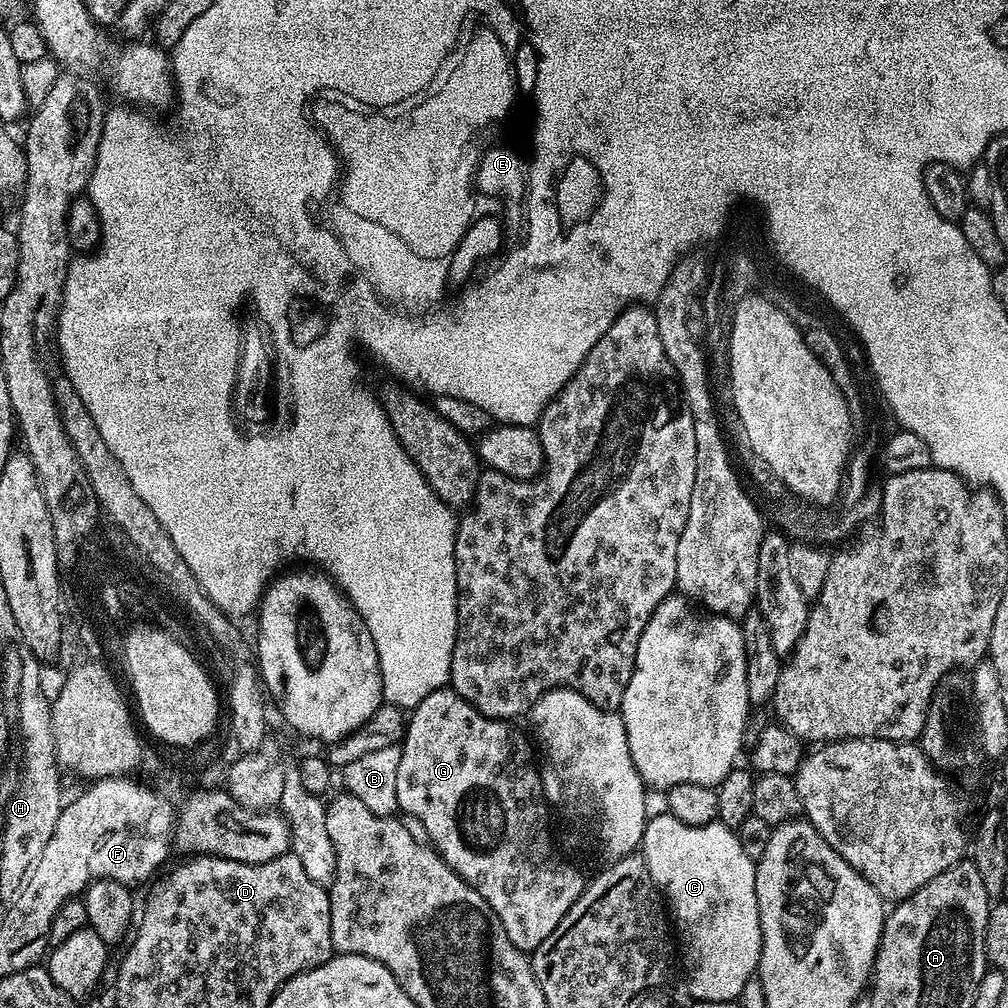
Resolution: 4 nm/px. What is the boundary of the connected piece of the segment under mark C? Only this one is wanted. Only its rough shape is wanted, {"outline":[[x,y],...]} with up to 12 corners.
{"outline":[[645,823],[693,1001],[760,967],[756,865],[725,824]]}

